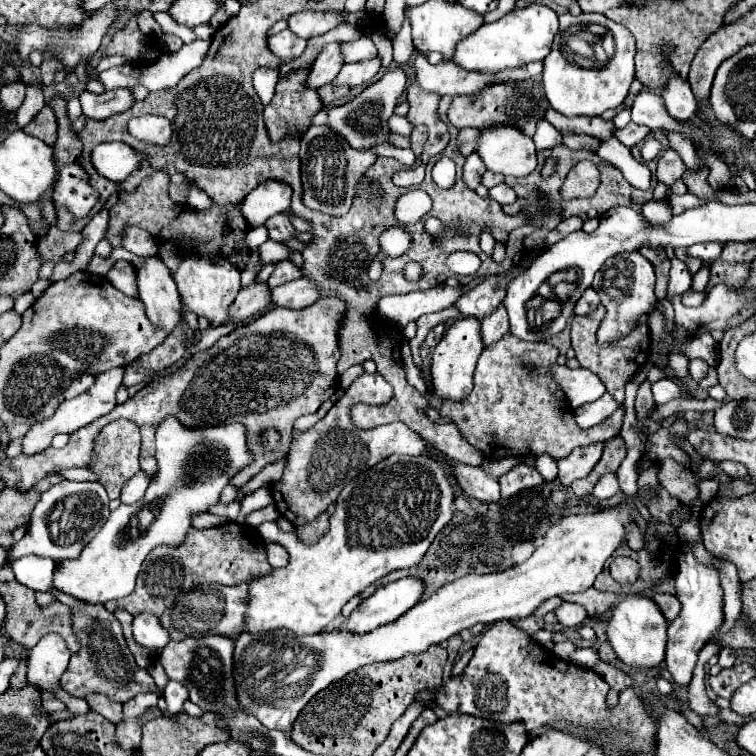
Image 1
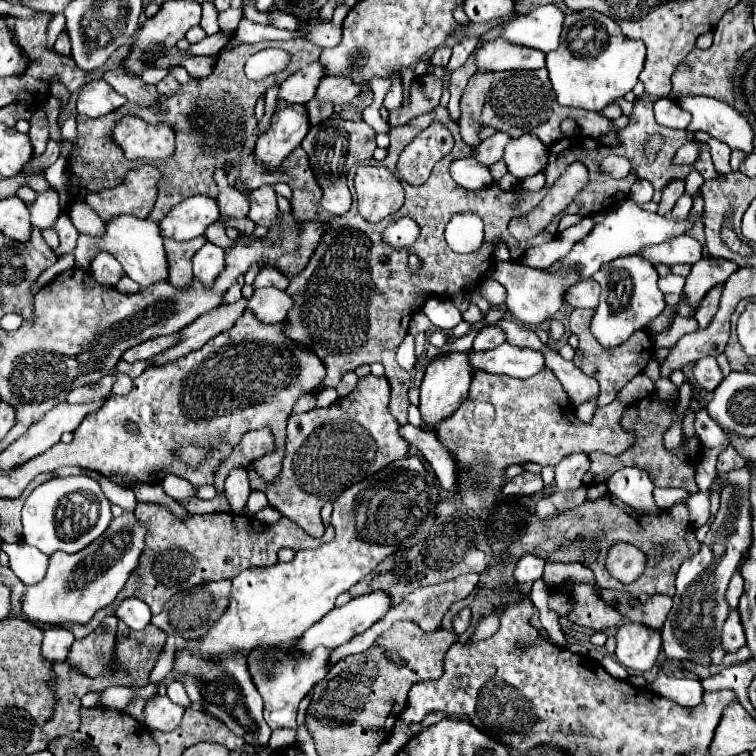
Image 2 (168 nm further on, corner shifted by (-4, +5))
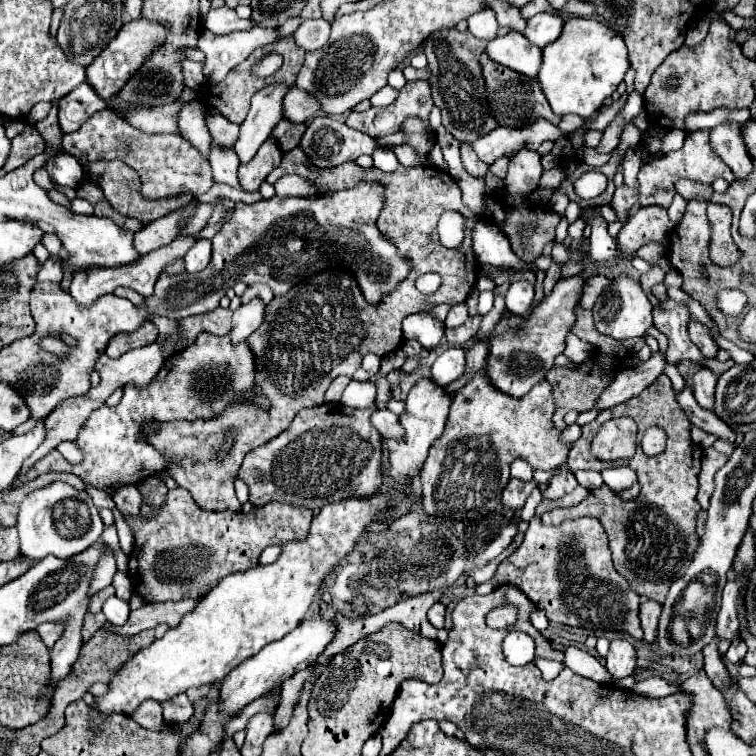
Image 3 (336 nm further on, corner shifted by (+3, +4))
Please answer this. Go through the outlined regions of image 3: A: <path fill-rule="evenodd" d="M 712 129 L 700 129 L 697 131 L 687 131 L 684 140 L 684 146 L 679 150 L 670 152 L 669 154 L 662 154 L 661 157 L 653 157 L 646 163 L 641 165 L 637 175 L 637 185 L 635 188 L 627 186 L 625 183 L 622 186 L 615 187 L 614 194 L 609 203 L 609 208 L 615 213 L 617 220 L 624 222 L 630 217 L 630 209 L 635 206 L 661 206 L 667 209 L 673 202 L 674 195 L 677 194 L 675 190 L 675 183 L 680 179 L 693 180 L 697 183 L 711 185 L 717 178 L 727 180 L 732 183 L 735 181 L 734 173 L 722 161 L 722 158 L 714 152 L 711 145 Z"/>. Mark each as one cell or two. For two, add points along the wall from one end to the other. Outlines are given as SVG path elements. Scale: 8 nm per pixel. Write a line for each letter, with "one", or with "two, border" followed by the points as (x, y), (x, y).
A: one

